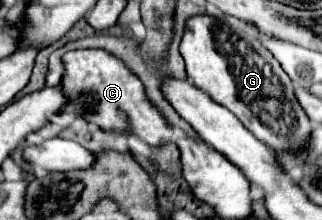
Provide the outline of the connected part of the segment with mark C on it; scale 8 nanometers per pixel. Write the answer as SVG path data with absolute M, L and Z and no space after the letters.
M79 49L63 55L65 77L63 89L69 97L65 111L81 115L89 123L101 125L105 131L129 131L149 145L161 145L173 139L173 127L165 123L161 113L147 101L143 83L123 65L121 59L103 49Z

